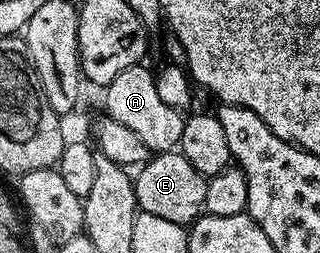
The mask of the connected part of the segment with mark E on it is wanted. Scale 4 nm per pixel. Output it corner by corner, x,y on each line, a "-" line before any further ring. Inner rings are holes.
157,152
136,171
133,187
137,208
142,214
160,216
171,224
188,227
202,217
207,200
207,179
180,152
-
138,173
138,174
137,174

